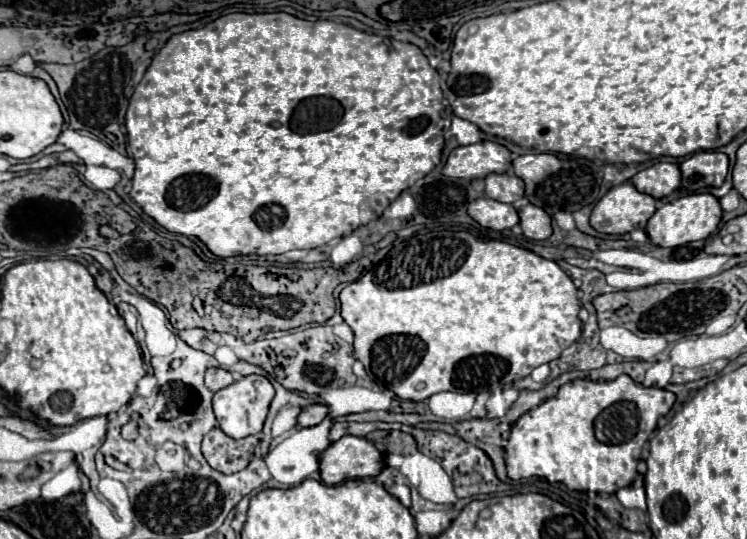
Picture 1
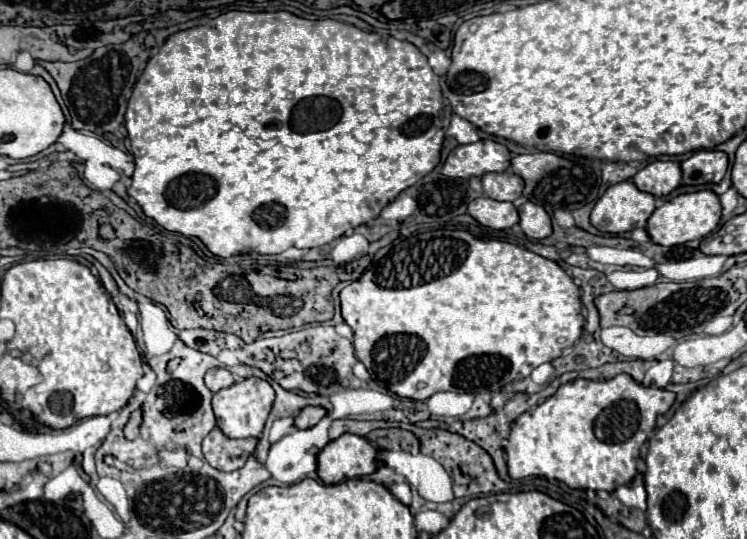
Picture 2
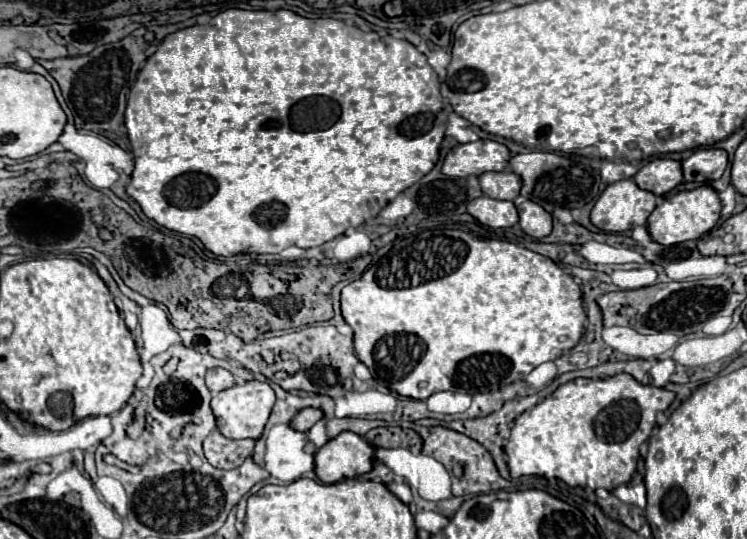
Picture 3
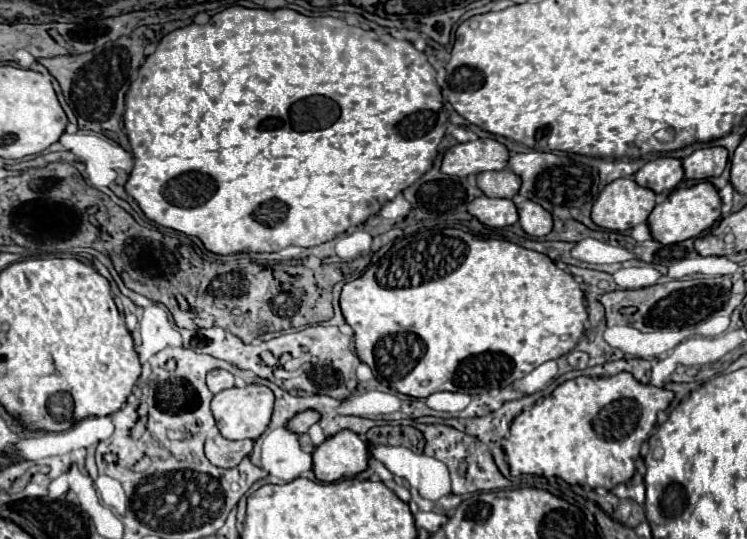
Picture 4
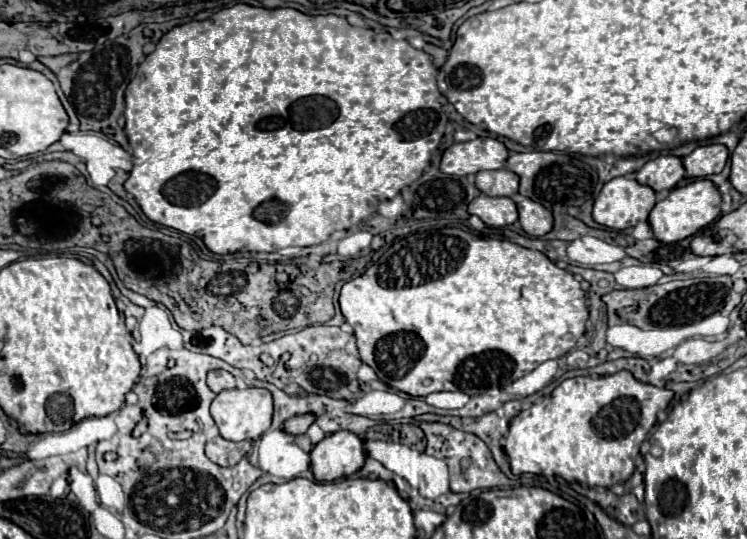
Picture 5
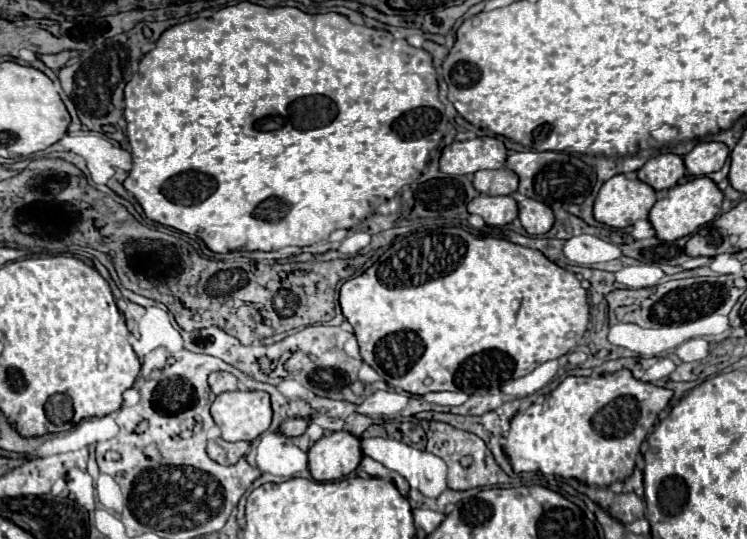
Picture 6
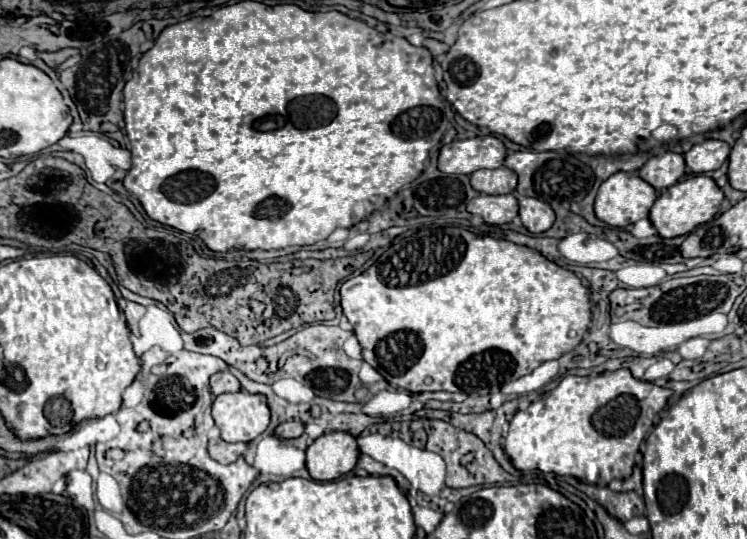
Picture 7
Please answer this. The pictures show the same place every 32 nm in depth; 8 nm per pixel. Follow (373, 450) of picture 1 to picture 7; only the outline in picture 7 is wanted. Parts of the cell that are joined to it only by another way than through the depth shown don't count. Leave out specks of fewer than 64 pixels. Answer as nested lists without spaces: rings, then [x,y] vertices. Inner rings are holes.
[[[326,432],[306,450],[306,468],[314,480],[336,480],[348,474],[360,456],[356,438],[348,432]]]

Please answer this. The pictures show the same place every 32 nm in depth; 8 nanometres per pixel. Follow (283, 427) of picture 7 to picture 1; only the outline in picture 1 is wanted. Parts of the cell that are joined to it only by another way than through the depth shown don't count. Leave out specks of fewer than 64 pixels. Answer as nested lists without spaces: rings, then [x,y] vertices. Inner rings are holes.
[[[312,404],[312,406],[306,406],[300,416],[298,416],[298,424],[300,426],[316,426],[320,424],[324,418],[328,416],[328,408],[324,404]]]

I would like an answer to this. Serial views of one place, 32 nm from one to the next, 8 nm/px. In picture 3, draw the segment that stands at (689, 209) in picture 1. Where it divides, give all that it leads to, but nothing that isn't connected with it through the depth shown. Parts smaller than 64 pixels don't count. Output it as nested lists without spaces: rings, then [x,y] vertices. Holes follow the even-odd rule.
[[[702,186],[702,188],[696,188],[696,190],[678,192],[674,196],[666,198],[664,204],[660,204],[650,214],[646,228],[648,228],[654,242],[664,244],[664,246],[674,246],[674,244],[682,244],[686,240],[698,240],[704,234],[708,234],[718,224],[720,210],[722,210],[722,204],[720,204],[718,194],[712,188]]]

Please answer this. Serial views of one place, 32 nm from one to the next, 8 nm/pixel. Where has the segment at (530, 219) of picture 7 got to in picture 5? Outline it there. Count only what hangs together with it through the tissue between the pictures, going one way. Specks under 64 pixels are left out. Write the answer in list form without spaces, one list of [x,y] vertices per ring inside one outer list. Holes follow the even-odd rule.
[[[524,198],[518,204],[518,214],[520,224],[528,236],[540,238],[552,230],[552,212],[530,198]]]

